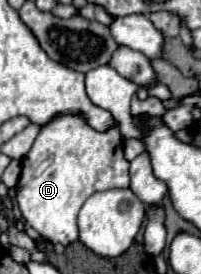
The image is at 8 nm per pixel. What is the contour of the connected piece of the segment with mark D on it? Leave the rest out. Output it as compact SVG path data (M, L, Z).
M62 114L54 122L46 124L40 134L36 136L30 152L22 158L22 172L16 184L16 202L22 212L24 222L40 232L46 240L52 244L72 244L78 240L78 226L76 216L82 204L88 196L94 192L110 190L110 188L128 188L130 176L128 176L130 162L124 158L124 140L116 124L108 128L106 132L98 132L80 114Z

